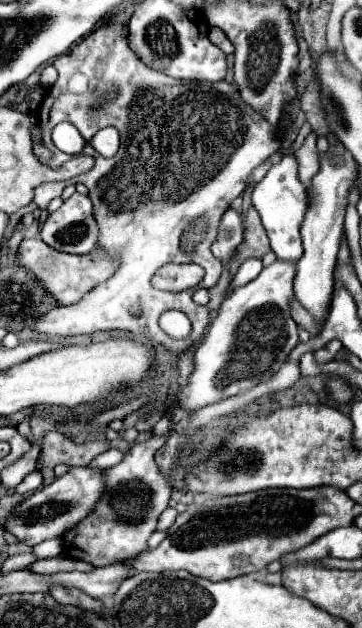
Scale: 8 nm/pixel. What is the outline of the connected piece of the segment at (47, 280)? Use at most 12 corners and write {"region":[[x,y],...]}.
{"region":[[23,239],[17,265],[57,305],[77,303],[115,263],[101,251],[65,255]]}

